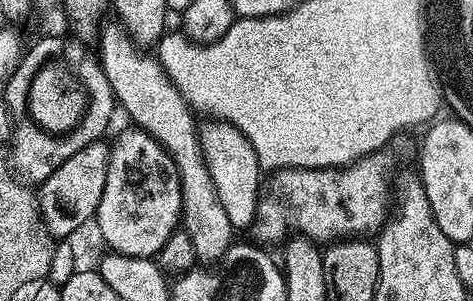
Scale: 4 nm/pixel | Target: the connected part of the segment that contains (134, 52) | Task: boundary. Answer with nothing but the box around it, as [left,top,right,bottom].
[95,22,235,265]

